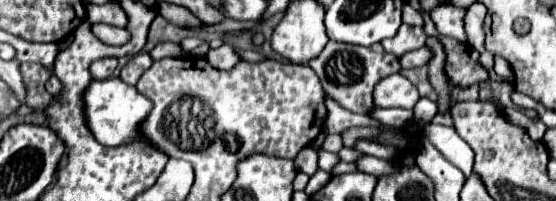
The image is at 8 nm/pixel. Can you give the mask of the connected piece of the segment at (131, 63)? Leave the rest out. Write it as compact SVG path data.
M141 51L141 53L137 53L135 57L131 57L131 59L123 65L119 77L121 77L125 83L135 85L135 83L139 81L139 77L151 67L151 63L153 63L151 55L149 55L147 51Z

